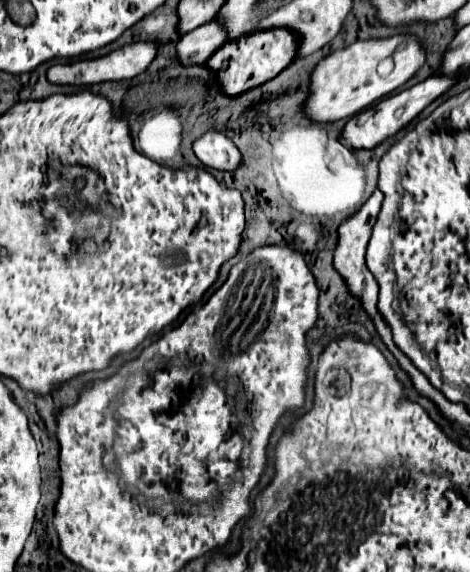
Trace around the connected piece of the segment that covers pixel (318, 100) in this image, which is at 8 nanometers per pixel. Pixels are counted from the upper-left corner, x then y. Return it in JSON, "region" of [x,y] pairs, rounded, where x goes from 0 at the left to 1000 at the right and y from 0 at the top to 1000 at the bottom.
{"region":[[[832,63],[815,70],[760,70],[691,98],[662,129],[657,171],[645,182],[666,213],[713,213],[747,206],[798,175],[862,147],[904,108],[904,87],[883,63]]]}

